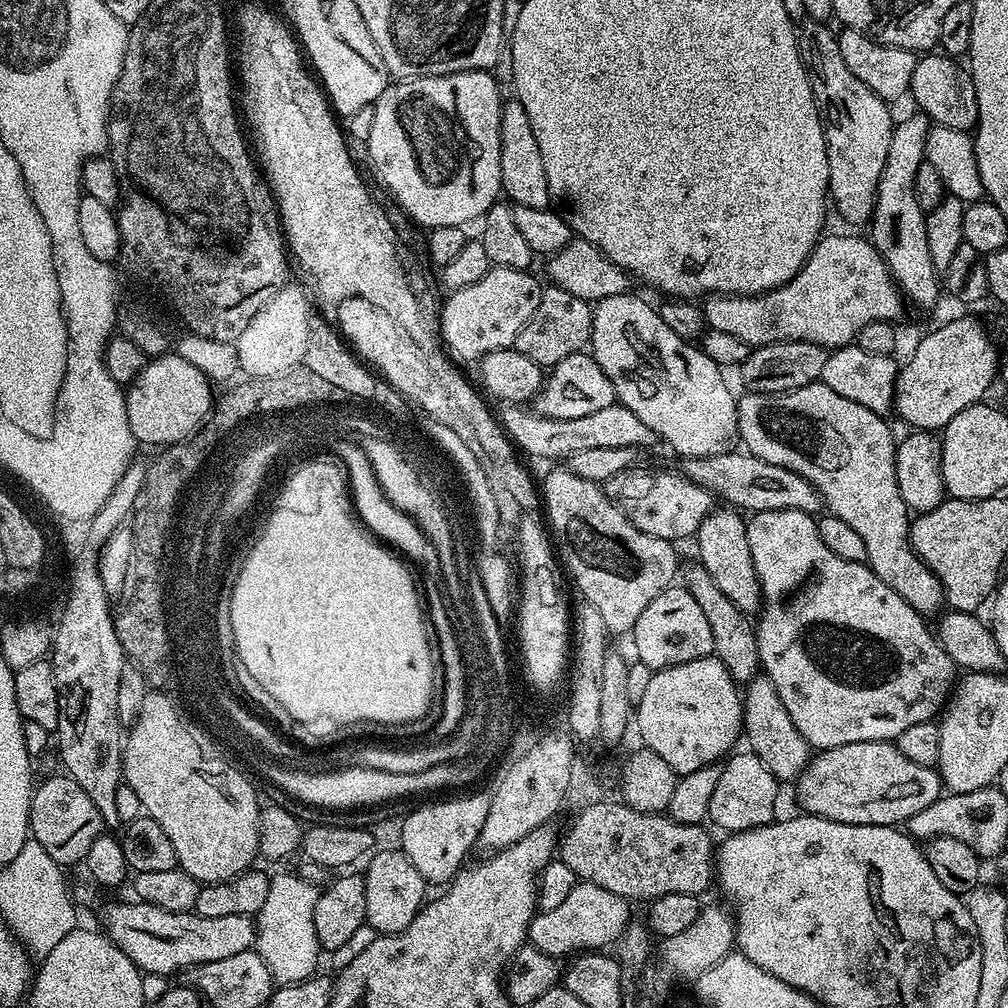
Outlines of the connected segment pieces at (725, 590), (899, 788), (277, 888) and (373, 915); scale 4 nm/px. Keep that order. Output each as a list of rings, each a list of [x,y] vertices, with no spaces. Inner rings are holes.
[[[717,507],[702,522],[695,534],[694,543],[696,552],[700,555],[699,567],[704,568],[710,578],[714,578],[718,590],[722,590],[722,594],[726,594],[726,598],[730,598],[730,602],[734,602],[734,606],[738,606],[738,610],[745,614],[759,613],[762,607],[760,583],[754,570],[754,558],[750,554],[750,538],[745,517],[731,507]]]
[[[887,740],[874,742],[850,742],[846,746],[834,746],[817,751],[794,782],[796,800],[809,816],[821,816],[843,824],[887,824],[900,826],[918,810],[926,810],[930,802],[942,795],[942,781],[936,768],[918,766],[899,752],[895,743]]]
[[[275,876],[270,879],[270,895],[255,917],[255,951],[270,966],[270,974],[277,985],[300,984],[317,971],[316,963],[322,957],[322,949],[314,934],[314,906],[321,889],[315,888],[300,876]]]
[[[393,846],[385,852],[378,852],[367,861],[368,869],[362,872],[366,886],[366,924],[369,929],[373,928],[373,933],[389,936],[406,930],[406,926],[414,922],[426,903],[426,881],[422,874],[418,874],[414,862],[410,862],[410,858],[406,858],[399,847]]]

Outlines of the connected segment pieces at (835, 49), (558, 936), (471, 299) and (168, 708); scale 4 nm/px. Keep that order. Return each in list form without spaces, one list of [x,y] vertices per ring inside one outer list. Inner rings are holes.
[[[807,21],[798,34],[800,56],[824,124],[828,159],[828,194],[836,212],[848,224],[867,225],[876,205],[876,191],[894,127],[889,101],[858,82],[842,59],[840,41],[825,23]]]
[[[577,882],[555,910],[537,911],[528,927],[528,940],[531,947],[557,958],[571,957],[585,950],[604,950],[629,931],[628,919],[632,912],[628,907],[629,901],[623,896],[610,894],[610,890],[602,890],[602,886]]]
[[[494,266],[488,271],[486,278],[474,282],[474,286],[466,286],[447,297],[449,300],[444,304],[444,313],[440,316],[438,332],[442,337],[443,347],[448,347],[453,361],[472,360],[472,362],[479,362],[483,356],[494,350],[502,350],[515,345],[518,330],[522,330],[522,326],[526,326],[526,322],[530,322],[530,314],[534,314],[534,310],[538,310],[542,284],[539,284],[531,276],[532,274],[531,271],[523,268],[498,268]]]
[[[152,690],[144,697],[131,721],[132,729],[127,729],[122,744],[124,753],[123,783],[138,794],[141,809],[166,830],[174,846],[176,863],[186,874],[205,884],[227,884],[242,873],[249,871],[260,856],[260,809],[262,801],[256,797],[252,784],[232,764],[207,756],[204,748],[192,737],[190,729],[180,717],[181,710],[169,695]]]

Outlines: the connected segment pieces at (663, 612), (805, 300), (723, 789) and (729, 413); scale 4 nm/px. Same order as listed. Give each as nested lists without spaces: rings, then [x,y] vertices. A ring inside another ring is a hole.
[[[673,586],[662,590],[633,626],[630,639],[636,647],[635,659],[653,670],[673,668],[686,662],[694,662],[703,656],[713,655],[714,637],[710,634],[710,625],[706,623],[706,614],[702,614],[698,602],[687,588]]]
[[[821,235],[802,270],[773,292],[763,292],[761,296],[707,297],[702,304],[707,327],[731,334],[752,348],[797,340],[835,350],[851,345],[862,326],[870,326],[870,322],[896,322],[906,301],[871,239],[828,235]]]
[[[750,750],[740,751],[733,751],[723,761],[718,774],[718,787],[714,789],[714,794],[710,798],[710,806],[708,807],[707,819],[709,821],[713,820],[721,828],[721,833],[724,834],[741,832],[742,830],[757,828],[763,824],[770,824],[778,816],[778,813],[776,813],[776,788],[778,788],[778,781],[774,778],[774,774],[770,774],[770,770],[766,770],[764,763],[753,752]]]
[[[623,292],[614,298],[597,300],[592,309],[594,326],[590,354],[598,366],[602,366],[606,378],[610,378],[617,401],[624,404],[626,410],[634,410],[661,441],[665,440],[684,458],[700,459],[731,451],[739,439],[737,397],[730,390],[723,369],[701,347],[674,334],[674,330],[662,322],[655,307],[651,308],[642,297],[632,295]]]

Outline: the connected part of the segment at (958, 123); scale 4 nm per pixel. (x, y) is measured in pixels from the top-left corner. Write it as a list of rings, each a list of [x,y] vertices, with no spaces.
[[[924,54],[914,66],[914,78],[910,78],[910,96],[916,99],[921,113],[927,116],[933,125],[950,126],[950,130],[962,130],[971,133],[978,123],[978,94],[974,94],[972,74],[959,59],[943,54]]]

